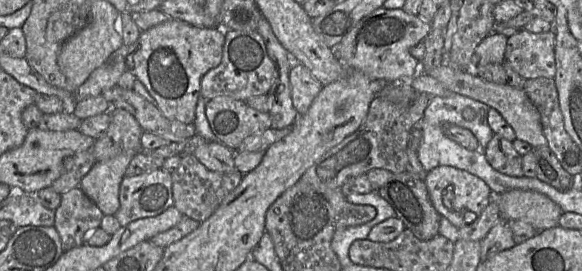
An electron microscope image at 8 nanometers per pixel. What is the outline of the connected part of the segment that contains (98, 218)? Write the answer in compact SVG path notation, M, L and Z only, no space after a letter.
M80 187L61 194L60 204L54 213L54 227L64 251L86 243L87 235L101 227L104 216Z

